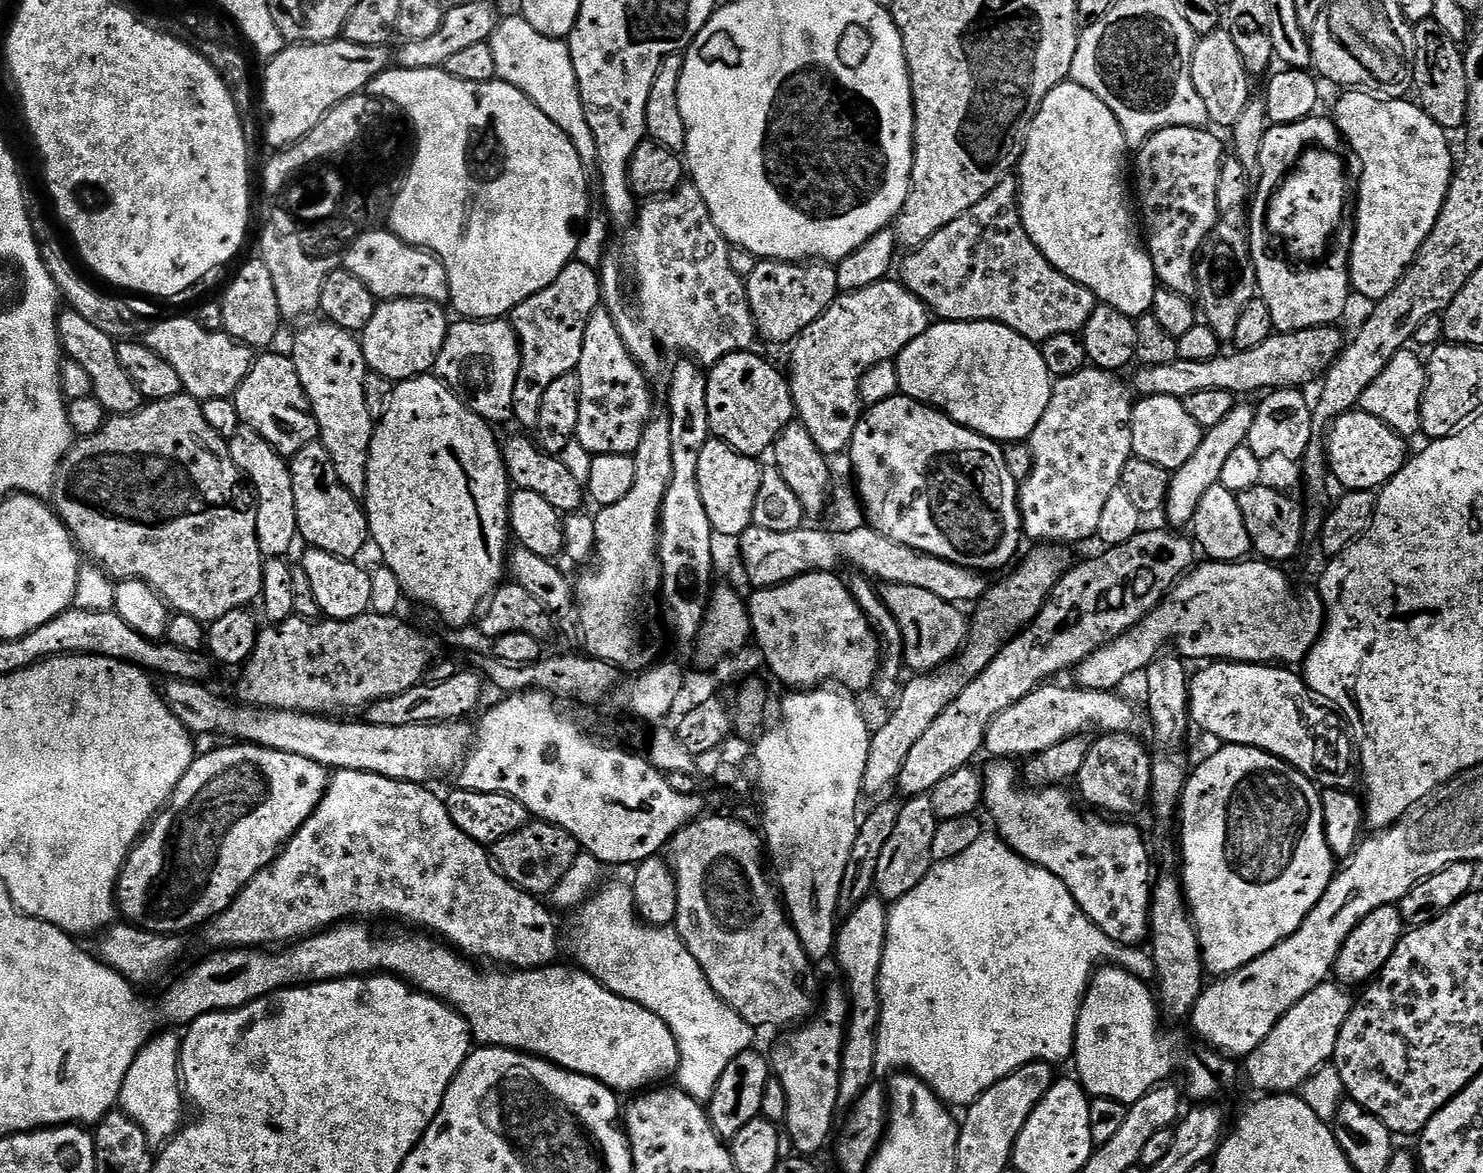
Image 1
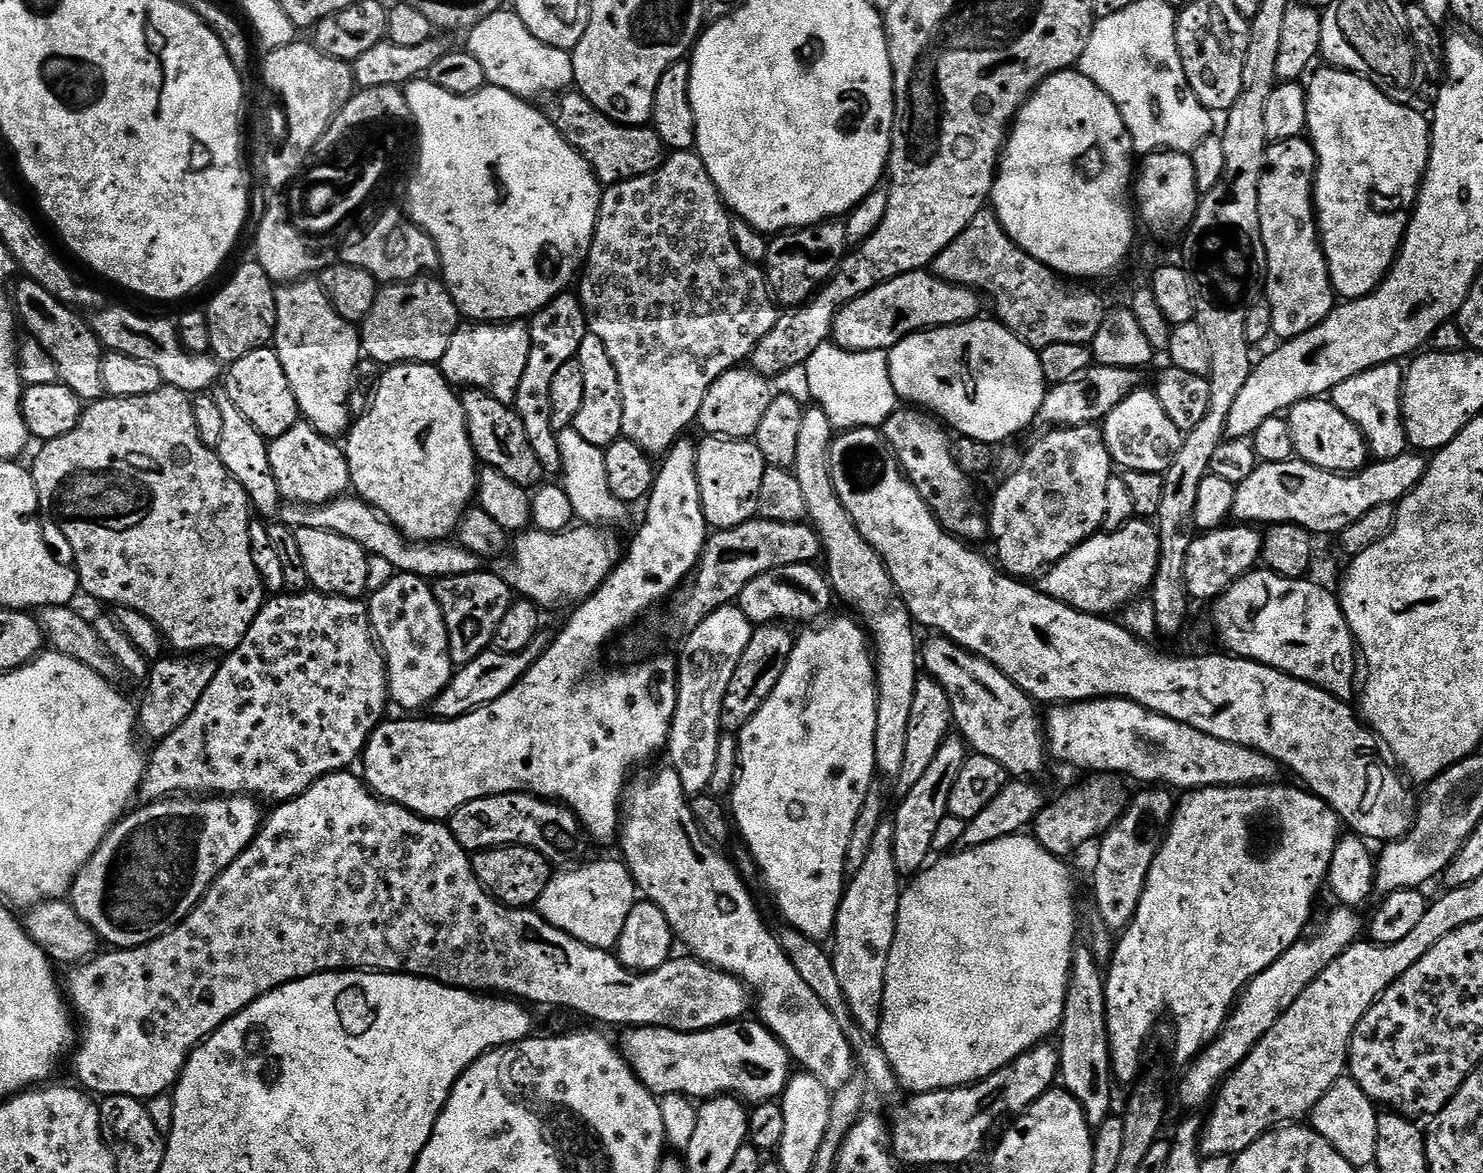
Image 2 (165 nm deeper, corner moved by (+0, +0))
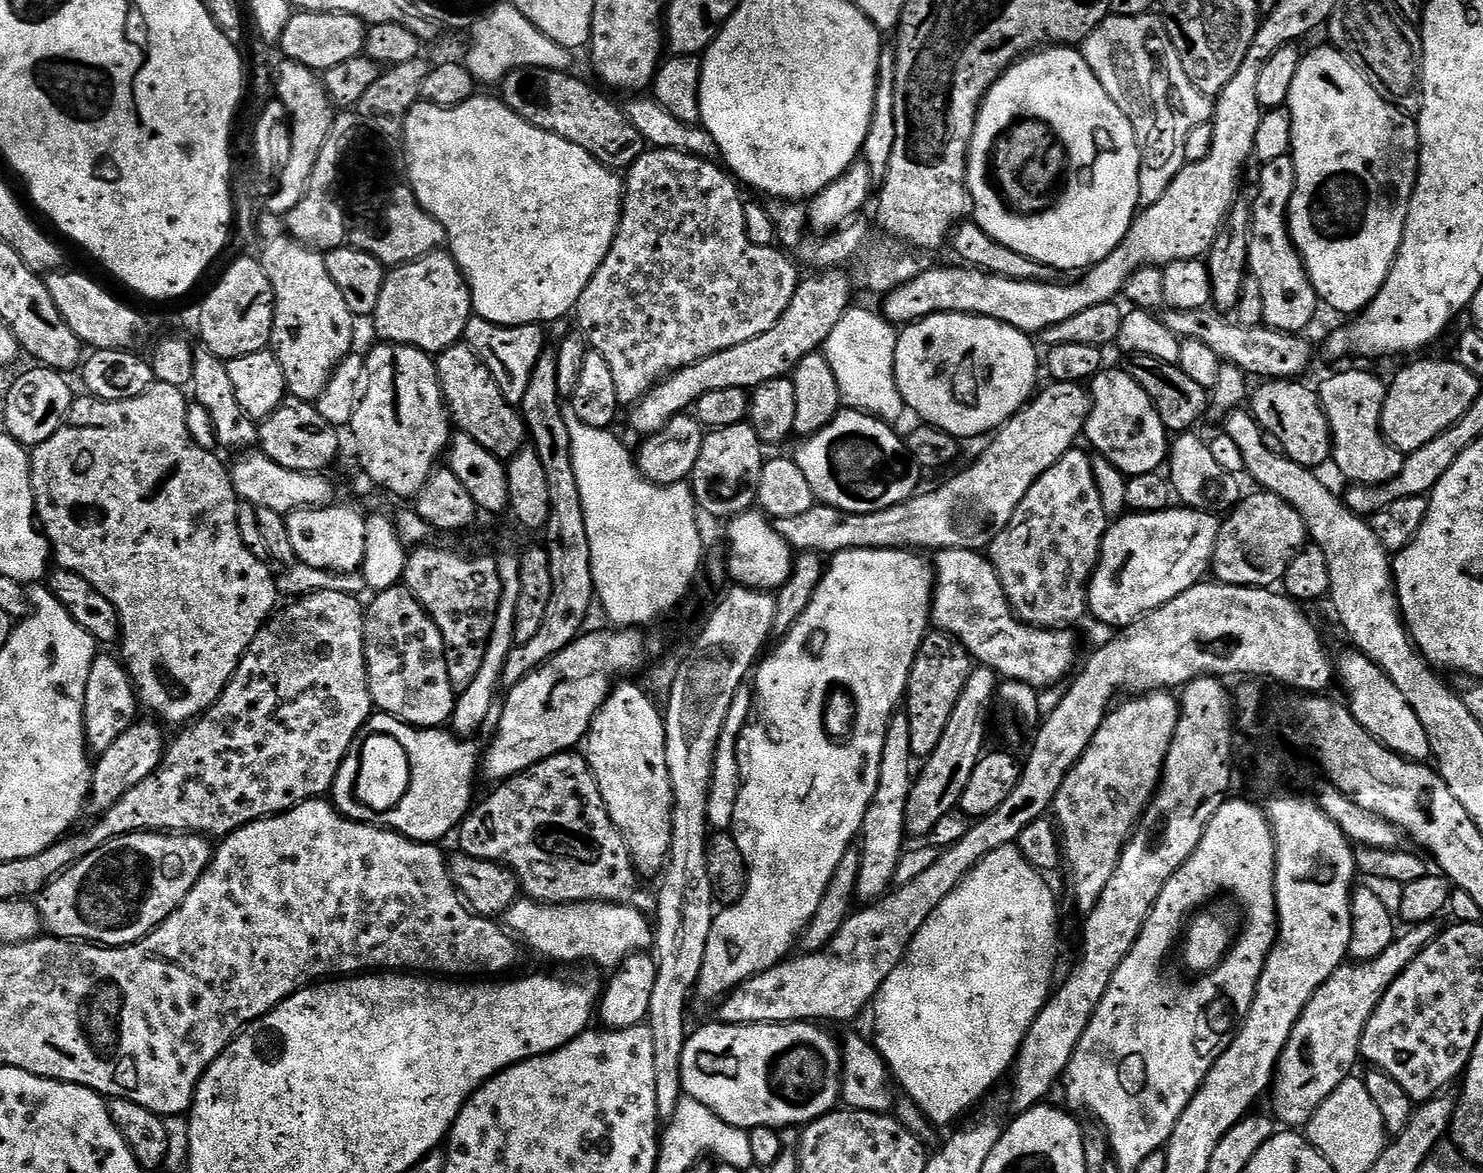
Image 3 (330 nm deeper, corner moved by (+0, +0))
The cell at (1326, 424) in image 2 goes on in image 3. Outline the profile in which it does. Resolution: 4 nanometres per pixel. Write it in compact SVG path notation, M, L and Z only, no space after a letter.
M1269 379L1250 396L1252 417L1260 423L1267 435L1278 438L1280 451L1298 462L1303 468L1319 469L1319 464L1328 464L1332 455L1332 431L1320 405L1319 395L1312 392L1304 382Z

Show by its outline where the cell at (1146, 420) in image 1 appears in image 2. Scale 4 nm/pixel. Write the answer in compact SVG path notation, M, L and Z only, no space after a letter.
M1141 386L1135 392L1131 392L1122 402L1118 402L1118 406L1114 406L1114 410L1110 410L1110 414L1104 417L1102 431L1106 446L1112 455L1113 465L1120 467L1121 464L1121 469L1130 472L1159 472L1163 474L1174 462L1174 458L1178 458L1185 433L1180 432L1178 426L1174 426L1174 422L1170 422L1170 414L1166 414L1166 410L1162 410L1162 402L1158 402L1155 391L1148 389L1147 392L1146 388Z

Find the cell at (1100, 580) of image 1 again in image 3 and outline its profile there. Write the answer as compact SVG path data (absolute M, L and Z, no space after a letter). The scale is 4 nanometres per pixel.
M1263 490L1253 493L1253 496L1245 495L1223 517L1210 572L1221 584L1272 588L1283 581L1294 554L1298 554L1306 543L1304 520L1298 510L1294 510L1280 496Z

